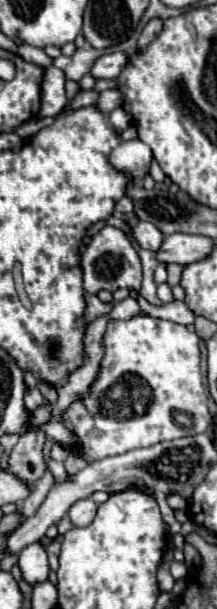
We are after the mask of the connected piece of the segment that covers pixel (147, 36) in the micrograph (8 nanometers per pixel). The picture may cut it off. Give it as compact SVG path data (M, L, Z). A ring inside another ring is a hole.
M152 19L152 21L144 27L144 31L142 31L140 39L138 39L138 51L142 53L142 51L148 47L148 43L150 43L160 31L162 31L162 21L160 21L160 19Z

